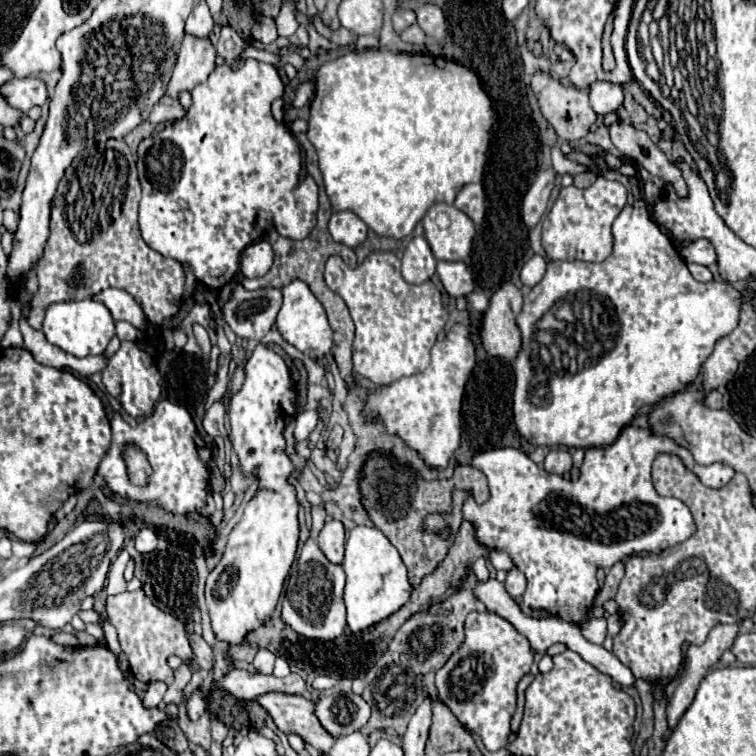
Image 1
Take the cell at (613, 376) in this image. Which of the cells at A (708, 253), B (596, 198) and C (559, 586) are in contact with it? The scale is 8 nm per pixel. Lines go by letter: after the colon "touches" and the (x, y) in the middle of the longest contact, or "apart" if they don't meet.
A: touches (681, 256)
B: touches (595, 261)
C: touches (609, 443)

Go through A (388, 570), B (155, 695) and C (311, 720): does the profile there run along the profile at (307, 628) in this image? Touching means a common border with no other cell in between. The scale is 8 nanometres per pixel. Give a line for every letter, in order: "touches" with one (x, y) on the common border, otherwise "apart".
A: touches (343, 594)
B: apart
C: apart

